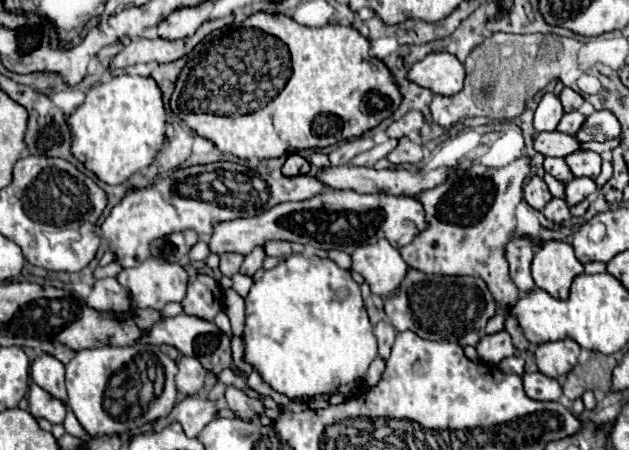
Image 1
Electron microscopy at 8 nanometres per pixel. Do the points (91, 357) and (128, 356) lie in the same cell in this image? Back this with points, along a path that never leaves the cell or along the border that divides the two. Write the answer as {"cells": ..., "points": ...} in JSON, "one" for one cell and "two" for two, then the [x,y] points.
{"cells":"one","points":[[110,352]]}

